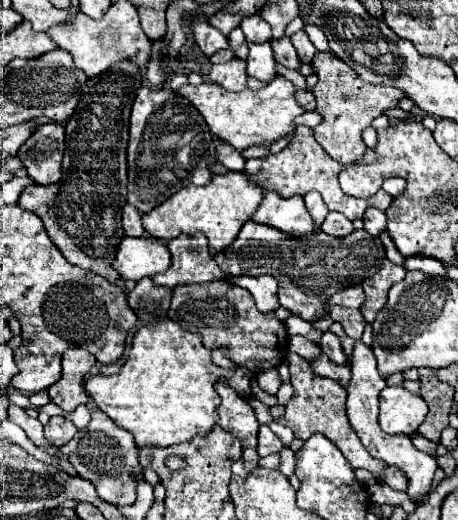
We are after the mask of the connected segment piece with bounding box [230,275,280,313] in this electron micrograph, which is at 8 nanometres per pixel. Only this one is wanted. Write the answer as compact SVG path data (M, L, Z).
M258 275L258 277L232 277L230 279L234 285L244 287L252 293L252 297L256 299L256 307L262 313L268 311L276 311L280 307L278 303L278 295L276 295L276 281L270 275Z

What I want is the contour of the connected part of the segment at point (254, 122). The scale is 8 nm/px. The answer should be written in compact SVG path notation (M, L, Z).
M278 75L270 85L260 91L242 89L238 93L230 93L214 83L200 85L184 85L178 89L180 97L186 97L198 113L202 113L208 129L214 137L230 143L234 149L244 151L250 145L258 143L274 143L276 139L294 133L294 119L304 113L304 109L294 101L294 85Z

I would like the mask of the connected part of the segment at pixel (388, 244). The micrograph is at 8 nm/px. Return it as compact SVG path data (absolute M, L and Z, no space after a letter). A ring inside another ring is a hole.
M382 233L382 235L380 235L380 239L382 239L382 243L384 243L384 249L386 249L386 257L388 257L390 261L394 261L396 265L404 265L404 257L398 253L398 249L396 249L396 245L392 243L390 235L388 235L388 233Z

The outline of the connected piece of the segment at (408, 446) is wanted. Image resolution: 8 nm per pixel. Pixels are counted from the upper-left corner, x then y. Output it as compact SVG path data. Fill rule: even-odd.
M356 341L354 351L348 359L348 365L352 369L352 381L348 385L348 403L346 403L350 425L358 433L362 445L370 451L372 457L382 459L388 465L398 465L408 475L408 497L414 501L416 497L430 491L430 483L432 483L432 477L434 477L438 463L434 457L418 451L412 445L412 439L408 435L388 435L380 429L380 425L378 425L378 395L386 387L386 381L382 381L382 377L376 369L376 357L374 357L372 349L366 343ZM398 437L408 437L408 441L398 441Z

